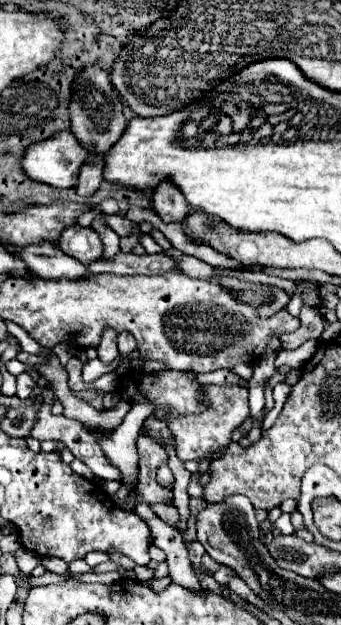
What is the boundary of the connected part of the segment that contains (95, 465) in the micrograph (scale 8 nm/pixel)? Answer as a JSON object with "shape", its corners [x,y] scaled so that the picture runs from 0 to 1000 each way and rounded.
{"shape":[[[123,645],[123,651],[111,654],[106,680],[88,686],[88,699],[111,706],[170,702],[194,709],[211,728],[229,738],[240,738],[252,747],[264,747],[282,763],[311,770],[323,766],[352,770],[352,757],[317,741],[282,702],[217,670],[188,670],[188,664],[158,664],[147,645]]]}

